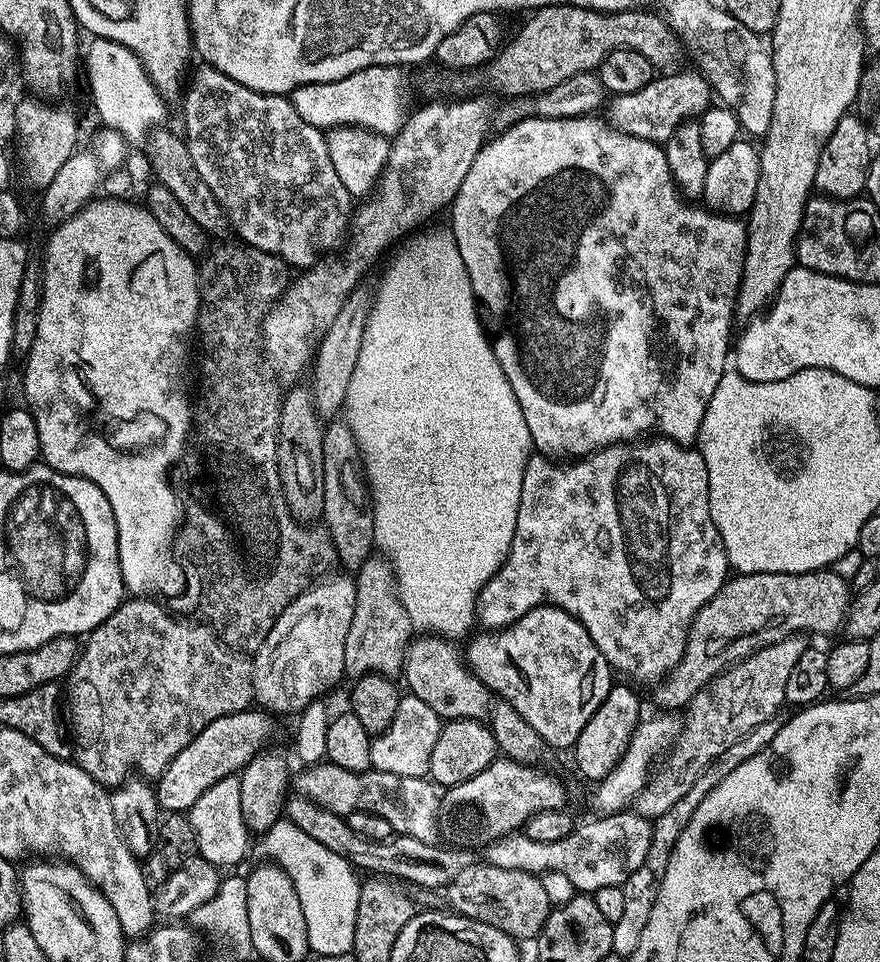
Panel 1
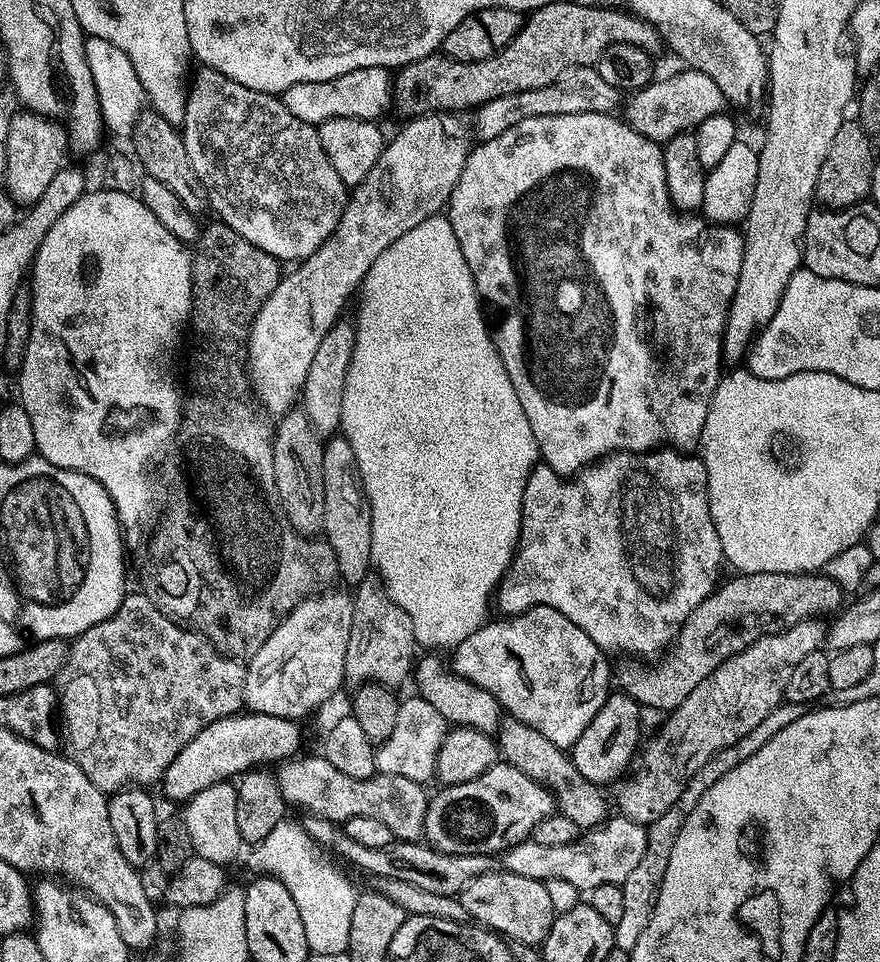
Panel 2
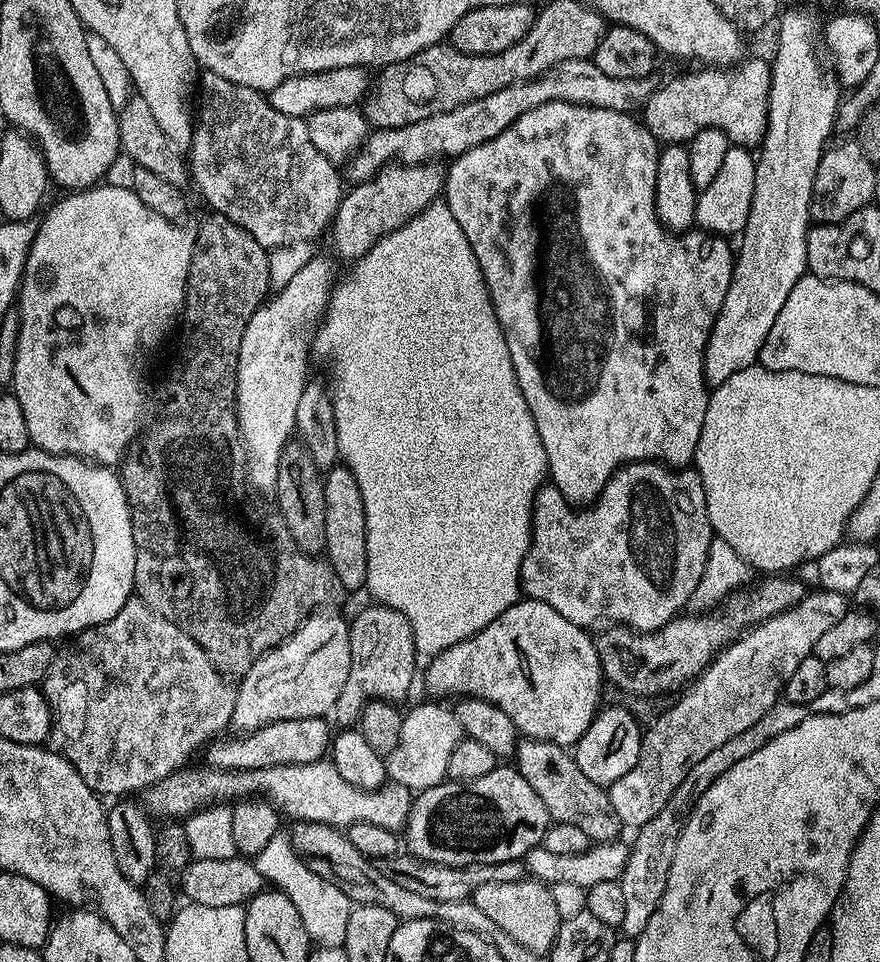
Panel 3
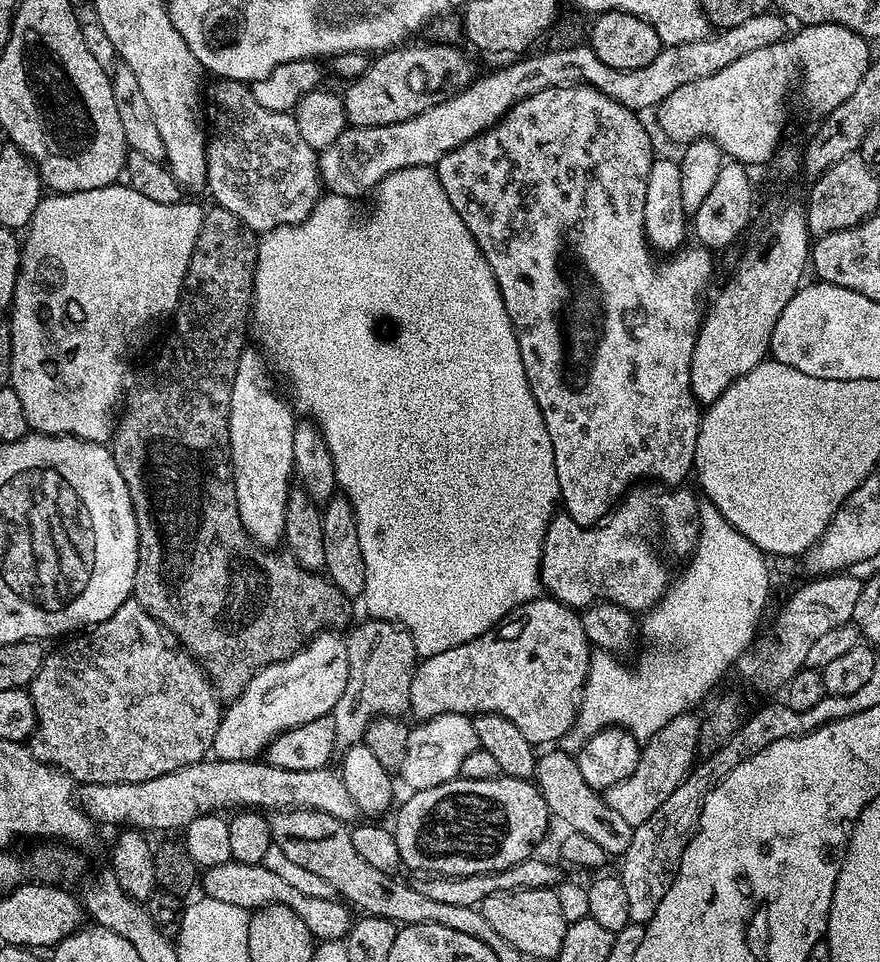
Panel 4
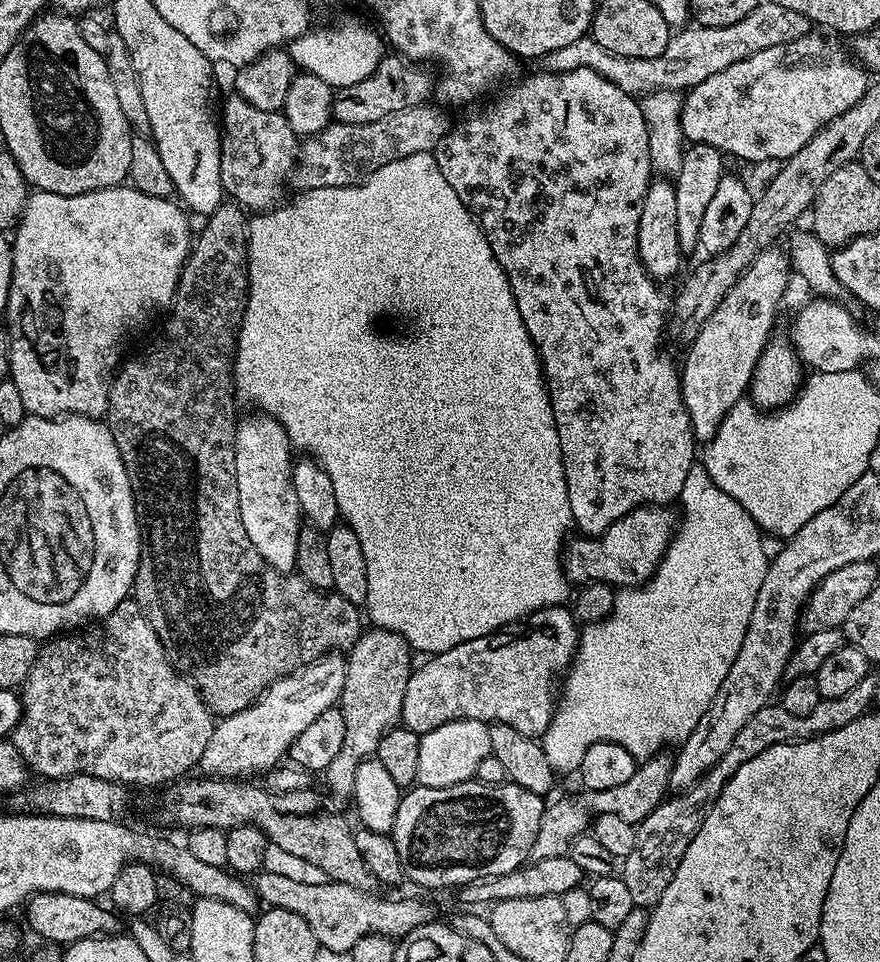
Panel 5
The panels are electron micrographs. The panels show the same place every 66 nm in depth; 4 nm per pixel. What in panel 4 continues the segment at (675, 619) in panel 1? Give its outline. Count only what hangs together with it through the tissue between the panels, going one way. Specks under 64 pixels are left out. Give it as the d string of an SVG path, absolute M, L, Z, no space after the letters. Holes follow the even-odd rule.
M659 482L633 486L600 523L590 528L580 527L567 514L553 515L544 535L540 559L540 582L547 595L573 610L583 610L589 604L600 601L620 604L633 614L647 612L659 602L672 583L674 573L696 549L696 539L700 536L701 501L696 500L697 493L693 492L688 486L665 486Z

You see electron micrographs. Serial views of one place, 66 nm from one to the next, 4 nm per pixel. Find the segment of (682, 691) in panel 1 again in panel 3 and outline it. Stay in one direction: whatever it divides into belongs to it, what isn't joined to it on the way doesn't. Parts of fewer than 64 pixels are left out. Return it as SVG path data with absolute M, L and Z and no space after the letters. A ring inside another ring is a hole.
M784 574L765 575L760 578L764 580L757 579L751 586L732 593L711 614L680 614L665 628L655 632L637 632L623 624L601 627L597 631L601 632L595 633L594 639L605 681L609 685L617 684L634 696L656 696L659 692L679 693L685 686L691 685L714 657L741 633L771 616L782 614L805 596L806 587L790 577Z

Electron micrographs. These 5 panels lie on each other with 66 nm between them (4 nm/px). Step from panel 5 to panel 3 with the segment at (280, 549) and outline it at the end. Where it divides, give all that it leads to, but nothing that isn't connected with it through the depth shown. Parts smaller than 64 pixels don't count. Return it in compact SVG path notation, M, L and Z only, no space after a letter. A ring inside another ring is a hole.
M313 255L302 266L302 270L298 270L298 274L294 274L294 278L290 278L290 282L277 291L280 293L276 297L273 295L265 299L250 318L250 322L246 322L240 353L236 356L236 421L244 445L247 483L251 487L253 484L260 492L271 493L275 489L280 455L296 431L298 401L302 399L302 390L310 379L310 341L328 311L328 300L337 279L335 276L336 268L326 257Z

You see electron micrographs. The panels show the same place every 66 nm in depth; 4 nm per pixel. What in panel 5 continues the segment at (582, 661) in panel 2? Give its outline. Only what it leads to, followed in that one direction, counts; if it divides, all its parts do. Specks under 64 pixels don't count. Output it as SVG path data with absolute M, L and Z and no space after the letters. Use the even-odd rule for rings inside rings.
M557 606L555 608L542 608L539 612L533 612L531 616L521 619L519 622L513 622L503 630L497 630L486 634L482 638L474 638L470 642L462 642L458 646L454 646L445 652L438 652L427 657L428 660L424 665L417 667L413 671L412 677L406 682L406 694L402 702L402 714L400 719L403 727L410 729L417 734L423 734L430 730L438 730L438 726L442 726L446 722L454 722L455 720L477 720L486 725L505 724L514 730L518 730L518 734L526 734L533 738L543 737L544 731L548 728L548 723L552 721L554 711L554 688L552 692L552 671L555 668L565 669L570 659L576 655L576 642L578 639L578 624L575 615L571 611L567 612L567 607Z

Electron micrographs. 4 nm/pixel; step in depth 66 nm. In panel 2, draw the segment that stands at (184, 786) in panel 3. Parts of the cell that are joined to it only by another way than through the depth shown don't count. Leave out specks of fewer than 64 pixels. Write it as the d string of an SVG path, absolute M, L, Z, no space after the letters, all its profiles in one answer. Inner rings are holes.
M323 754L303 756L283 761L275 773L285 805L292 807L293 804L296 808L305 808L303 810L305 813L337 822L358 818L361 814L366 818L375 818L384 823L391 830L393 837L400 842L416 842L423 837L424 819L426 818L430 792L424 789L427 787L421 781L402 778L401 776L391 776L388 772L381 772L370 778L350 778L350 774L342 774L342 770L330 766L330 762L326 762Z

